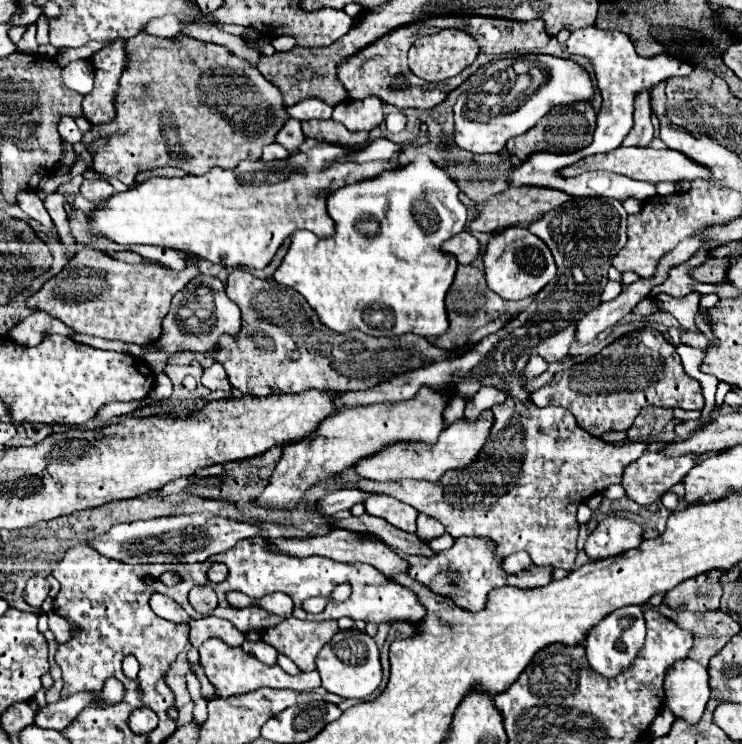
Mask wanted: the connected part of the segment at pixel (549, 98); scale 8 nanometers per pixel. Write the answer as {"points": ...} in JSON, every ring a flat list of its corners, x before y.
{"points":[[534,55,534,63,550,69,550,79,548,79,548,83,540,85,538,91,526,99,526,103,518,103,518,107,514,107,514,111,502,111,502,115,490,115,490,119,470,119,470,115,466,115,466,111,470,111,470,107,466,107,466,95,460,93,458,101,454,105,456,131,454,131,452,141,472,153,500,153,512,137,518,137,524,131,530,131,544,115,550,113,552,107,594,99,592,79,590,79,588,71,582,65,578,65,576,61,554,57,554,55]]}

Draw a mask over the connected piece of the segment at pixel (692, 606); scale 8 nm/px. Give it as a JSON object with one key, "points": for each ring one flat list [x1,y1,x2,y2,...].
{"points":[[708,571,694,579,686,579,686,583,680,583,672,591,664,595,664,605,672,611,692,611,692,613,704,613,704,611,716,611,720,607,722,587,718,585,718,579,724,571]]}

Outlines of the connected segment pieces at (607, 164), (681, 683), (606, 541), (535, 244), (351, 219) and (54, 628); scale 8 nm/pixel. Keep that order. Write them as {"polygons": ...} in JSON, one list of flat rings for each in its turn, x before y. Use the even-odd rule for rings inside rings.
{"polygons":[[[618,147,610,153,604,155,592,155,582,161,578,161,572,167,562,169,562,175,578,175,584,171,594,171,594,169,606,169,612,173,620,173,630,179,638,181,648,181,648,183,660,183,660,181,692,181,692,179,710,179,710,169,702,167,702,163,694,163,694,159,688,159,680,151,674,149,650,149,650,147]],[[682,659,670,667,664,681,666,705,676,719,696,725,710,697,708,671,692,659]],[[606,517,588,535,584,553,590,559,606,559,606,557,620,555,632,547,638,547,640,541,642,541,640,525,620,517]],[[508,227,490,239,484,255,484,275,488,287,502,299,520,301,542,291,556,277,556,263,542,239,532,235,524,227]],[[418,155,404,169,346,185,328,195,328,213,336,223,334,237,318,239,310,231,296,231,284,261,274,273,274,281,302,293,320,321,338,333,358,329,372,337,384,337,384,329,388,329,396,337,416,333,426,339,436,339,450,329,444,299,458,269,458,261,454,255,442,251,442,243,466,227,466,211,458,193,456,181,426,155],[386,307,394,313,394,325,386,325]],[[54,611,48,613,48,623,50,623,50,631,56,635,58,643,64,643,66,639,70,639,70,633,74,631,74,623,66,617,58,617]]]}

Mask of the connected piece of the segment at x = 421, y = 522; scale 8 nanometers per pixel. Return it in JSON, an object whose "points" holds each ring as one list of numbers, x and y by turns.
{"points":[[424,513,418,515,418,523,416,523,416,533,428,533,428,541,444,535,444,525]]}

